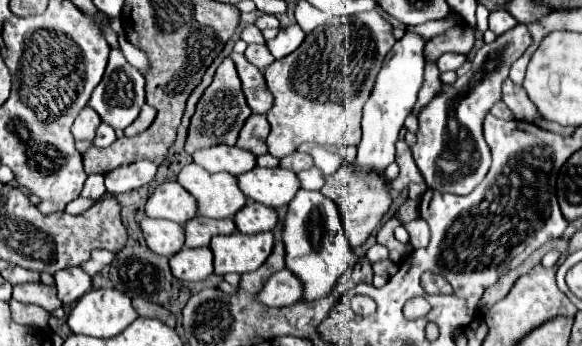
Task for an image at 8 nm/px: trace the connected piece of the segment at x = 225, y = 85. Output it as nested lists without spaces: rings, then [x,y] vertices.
[[[223,59],[223,63],[217,67],[217,71],[213,75],[211,85],[203,91],[201,99],[197,101],[197,107],[195,107],[195,113],[191,117],[191,125],[187,131],[187,139],[185,139],[185,151],[193,153],[197,149],[205,149],[205,147],[221,145],[221,143],[235,145],[237,135],[249,115],[251,115],[251,109],[241,91],[241,81],[237,77],[237,69],[233,67],[231,59]]]

